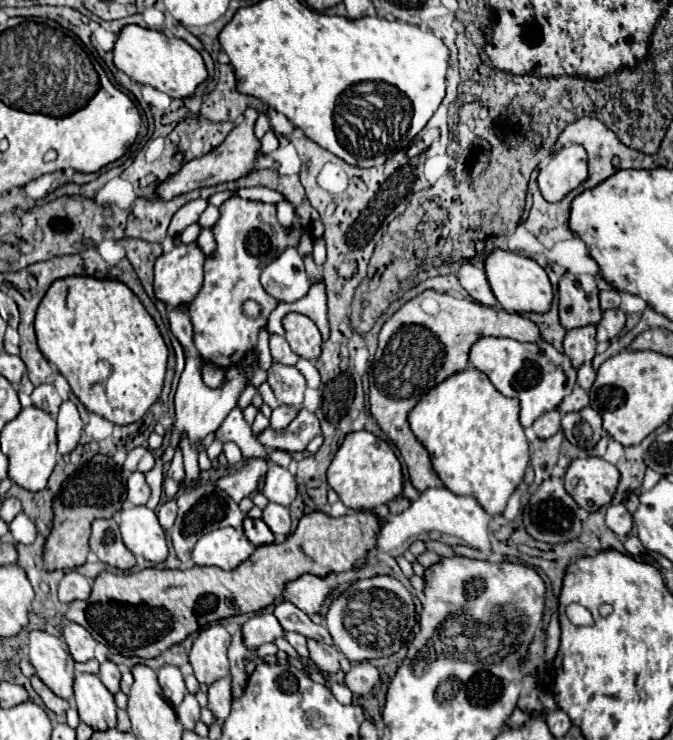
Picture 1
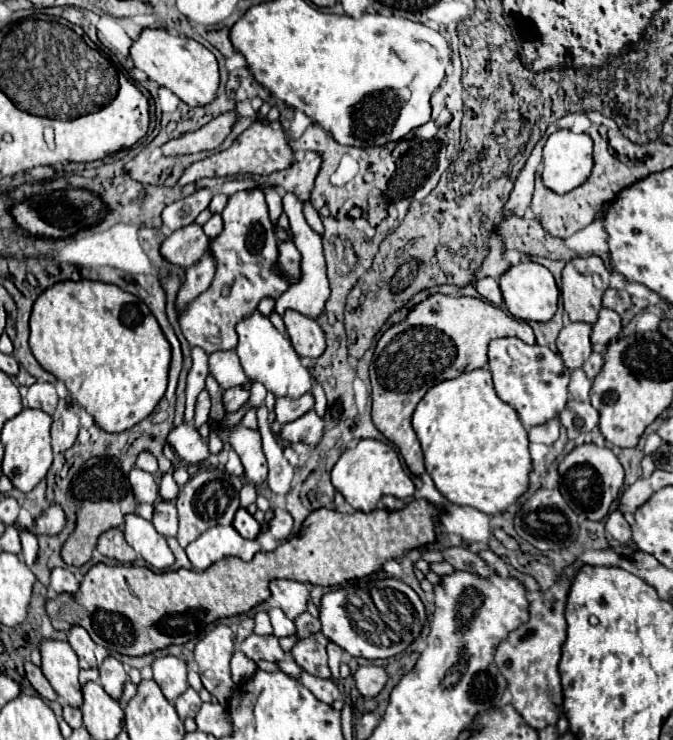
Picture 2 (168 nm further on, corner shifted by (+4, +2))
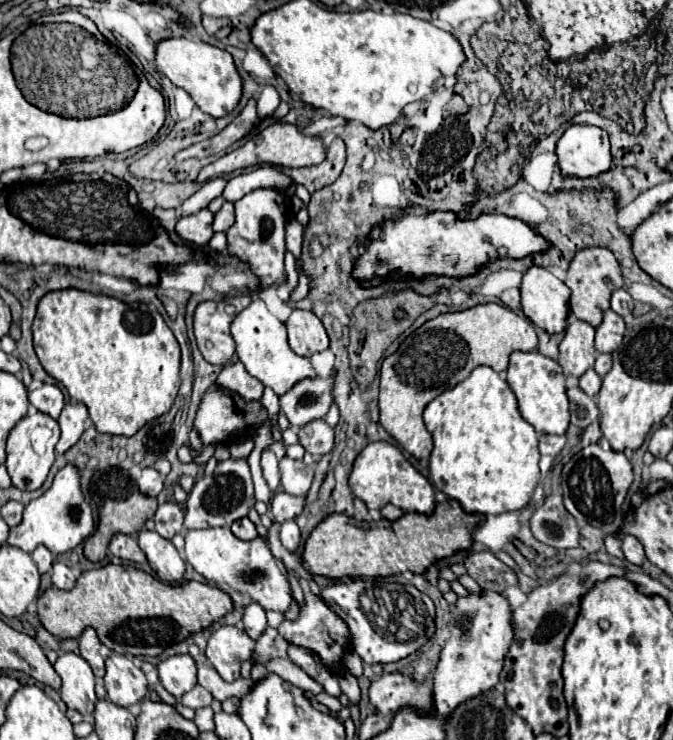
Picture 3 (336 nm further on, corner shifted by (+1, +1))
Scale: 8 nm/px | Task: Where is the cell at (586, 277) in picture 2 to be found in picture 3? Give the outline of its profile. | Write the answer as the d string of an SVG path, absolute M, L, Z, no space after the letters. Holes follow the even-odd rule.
M588 247L576 253L576 257L572 259L568 271L566 271L566 285L572 289L572 299L570 299L570 311L590 323L592 327L598 327L602 323L602 315L604 311L610 307L610 297L612 291L620 289L622 283L622 271L620 271L620 263L616 261L616 257L612 255L612 251L608 251L606 247Z

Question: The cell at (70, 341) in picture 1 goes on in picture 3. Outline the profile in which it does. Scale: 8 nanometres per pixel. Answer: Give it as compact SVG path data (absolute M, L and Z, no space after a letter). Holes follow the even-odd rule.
M76 289L46 293L38 303L32 325L36 355L50 377L60 381L72 399L88 407L90 419L100 433L132 437L148 421L170 411L180 387L180 347L156 307L124 303L114 297Z

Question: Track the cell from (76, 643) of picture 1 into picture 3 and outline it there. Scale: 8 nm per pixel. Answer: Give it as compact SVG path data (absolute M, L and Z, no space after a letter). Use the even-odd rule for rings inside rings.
M88 627L78 641L80 641L80 655L90 663L94 675L98 679L104 677L104 657L100 655L100 645L102 643L100 643L96 631L92 627Z

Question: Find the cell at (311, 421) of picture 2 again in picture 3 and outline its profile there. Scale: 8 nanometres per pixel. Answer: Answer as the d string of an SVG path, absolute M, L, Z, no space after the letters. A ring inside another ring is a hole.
M324 419L306 423L300 429L298 437L300 437L300 445L312 455L326 455L334 447L334 429Z

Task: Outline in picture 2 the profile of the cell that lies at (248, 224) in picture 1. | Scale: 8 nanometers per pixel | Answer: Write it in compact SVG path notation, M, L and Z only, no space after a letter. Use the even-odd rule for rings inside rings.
M245 190L233 194L221 216L223 232L209 244L209 252L215 258L215 278L179 318L181 332L189 346L201 346L207 354L217 350L233 350L237 346L237 322L253 314L263 298L279 298L289 288L289 284L273 272L273 262L277 258L277 236L269 220L263 192Z

